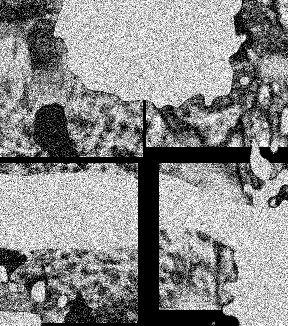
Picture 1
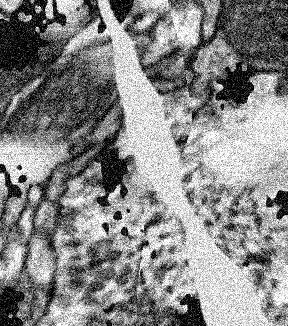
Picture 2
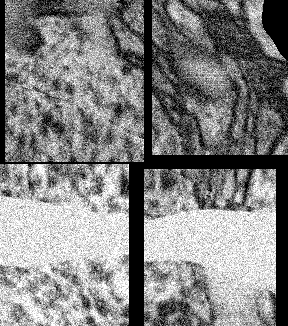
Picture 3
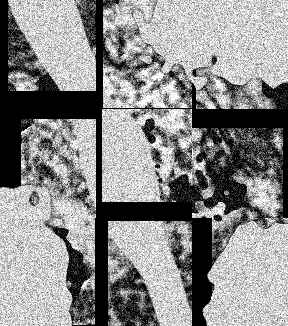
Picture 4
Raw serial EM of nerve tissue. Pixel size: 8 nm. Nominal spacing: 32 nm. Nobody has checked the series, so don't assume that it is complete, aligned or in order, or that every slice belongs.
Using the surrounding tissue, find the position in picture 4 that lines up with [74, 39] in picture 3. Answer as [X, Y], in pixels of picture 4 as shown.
[132, 87]

